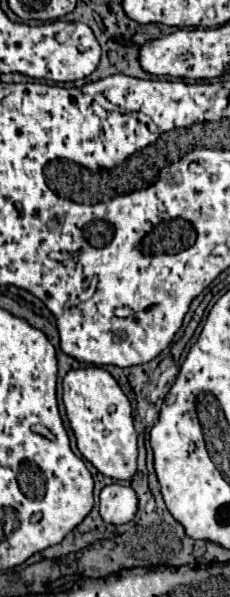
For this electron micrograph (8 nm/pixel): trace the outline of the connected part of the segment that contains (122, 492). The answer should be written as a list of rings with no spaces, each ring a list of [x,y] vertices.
[[[110,483],[100,493],[100,515],[106,523],[122,525],[134,519],[138,509],[138,499],[132,487]]]

